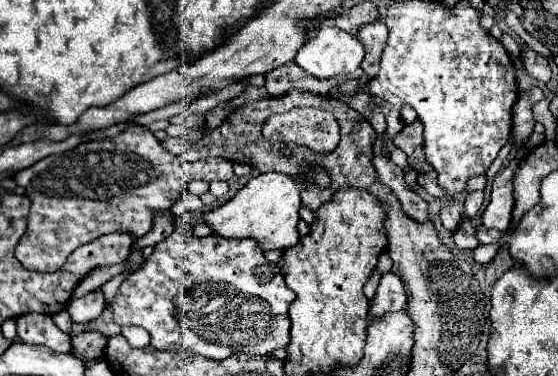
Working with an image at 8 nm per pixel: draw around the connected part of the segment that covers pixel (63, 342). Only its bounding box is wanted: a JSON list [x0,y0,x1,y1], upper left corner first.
[17,313,71,353]

